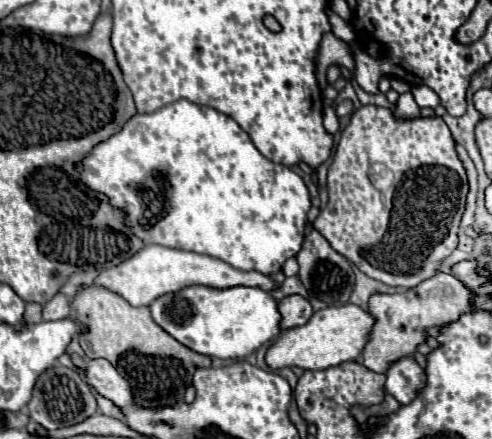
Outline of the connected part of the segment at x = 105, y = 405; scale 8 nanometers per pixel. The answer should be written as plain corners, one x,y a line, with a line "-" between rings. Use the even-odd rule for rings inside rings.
91,388
92,393
96,397
98,407
102,410
103,414
123,420
124,415
121,410
115,406
110,400
99,395
95,389

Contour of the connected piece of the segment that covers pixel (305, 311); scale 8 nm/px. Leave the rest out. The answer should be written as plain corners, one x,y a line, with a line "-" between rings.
288,295
280,301
280,313
282,313
282,329
292,329
298,325
304,325
312,317
312,307
308,299
302,295

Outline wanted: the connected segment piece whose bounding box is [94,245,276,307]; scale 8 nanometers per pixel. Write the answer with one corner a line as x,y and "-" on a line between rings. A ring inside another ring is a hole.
146,245
142,251
138,251
134,257
122,261
116,267
104,269
98,273
94,279
96,287
104,287
120,297
124,297
130,305
140,307
140,305
150,305
156,297
164,293
174,293
190,285
206,285
206,287
234,287
234,285
250,285
250,287
262,287
266,291
272,291
276,283
272,283
270,277
258,273
258,271
240,271
230,267
228,263
200,255
200,253
190,253
190,251
180,251
180,249
170,249
162,245

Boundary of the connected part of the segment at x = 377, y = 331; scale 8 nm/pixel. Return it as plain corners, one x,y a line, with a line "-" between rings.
436,273
406,293
374,293
368,301
368,313
374,317
374,327
362,349
362,365
374,373
386,373
388,365
398,361
398,357
412,357
418,343
424,341
424,331
446,321
456,321
466,313
468,299
468,289
460,281
454,281
450,273

